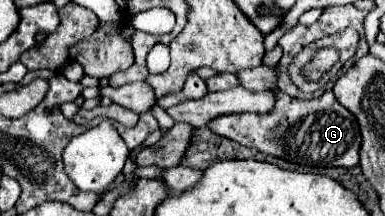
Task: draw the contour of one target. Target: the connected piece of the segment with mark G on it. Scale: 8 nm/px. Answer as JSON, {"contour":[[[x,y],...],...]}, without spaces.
{"contour":[[[275,90],[275,106],[271,112],[217,116],[207,126],[219,136],[225,136],[243,146],[257,148],[263,154],[277,156],[299,166],[353,168],[359,164],[359,124],[355,116],[335,100],[331,90],[325,90],[319,98],[313,100],[291,98]]]}

